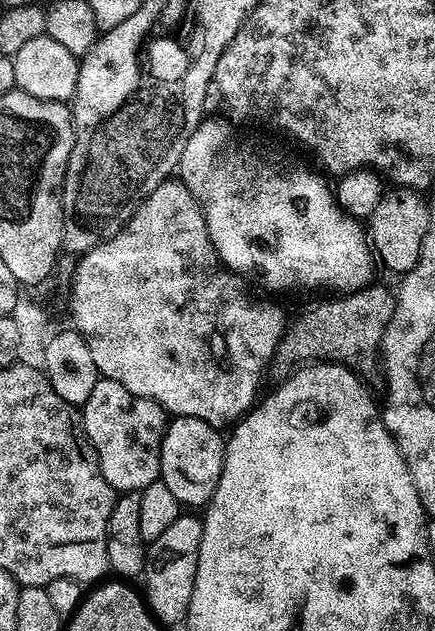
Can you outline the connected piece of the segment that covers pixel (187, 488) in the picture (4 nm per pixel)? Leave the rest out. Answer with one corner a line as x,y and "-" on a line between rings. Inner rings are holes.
173,417
165,426
159,467
161,480
175,495
175,499
183,507
208,505
215,495
215,487
219,487
219,475
223,475
225,462
226,438
221,437
222,430
218,426
194,417

